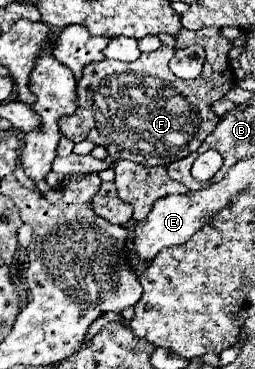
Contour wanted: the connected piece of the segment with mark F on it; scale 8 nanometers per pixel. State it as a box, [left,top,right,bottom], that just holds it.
[60,28,236,166]

